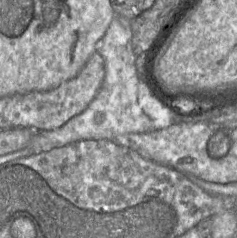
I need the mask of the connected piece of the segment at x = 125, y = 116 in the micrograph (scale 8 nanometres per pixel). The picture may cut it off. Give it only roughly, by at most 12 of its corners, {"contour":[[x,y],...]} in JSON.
{"contour":[[131,20],[100,41],[105,76],[62,127],[34,130],[39,154],[80,140],[158,130],[138,103]]}

